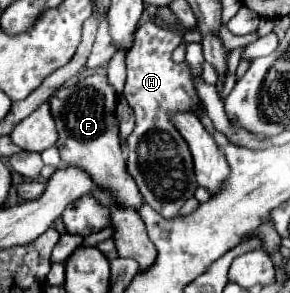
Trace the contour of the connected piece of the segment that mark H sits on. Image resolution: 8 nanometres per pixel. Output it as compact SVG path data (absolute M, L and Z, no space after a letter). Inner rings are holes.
M152 22L138 26L132 50L126 54L128 80L124 98L136 114L136 128L128 136L128 172L136 180L146 204L150 204L164 218L180 216L180 208L194 196L198 184L194 178L192 154L178 128L172 124L176 112L192 112L200 98L194 86L192 70L186 62L176 64L172 50L178 46L178 34L158 28Z

